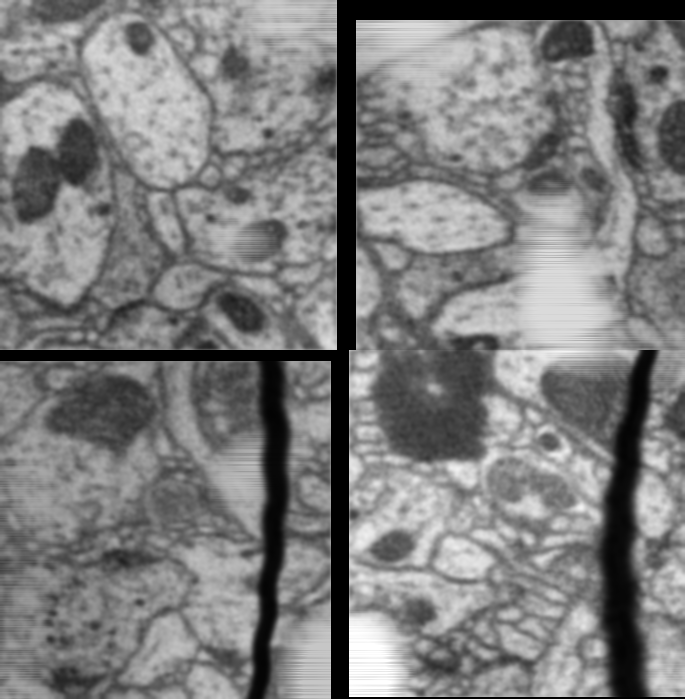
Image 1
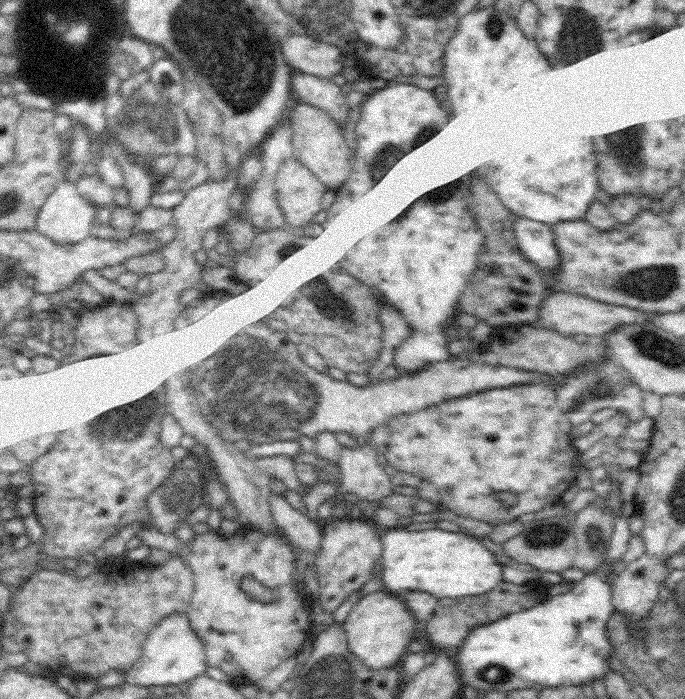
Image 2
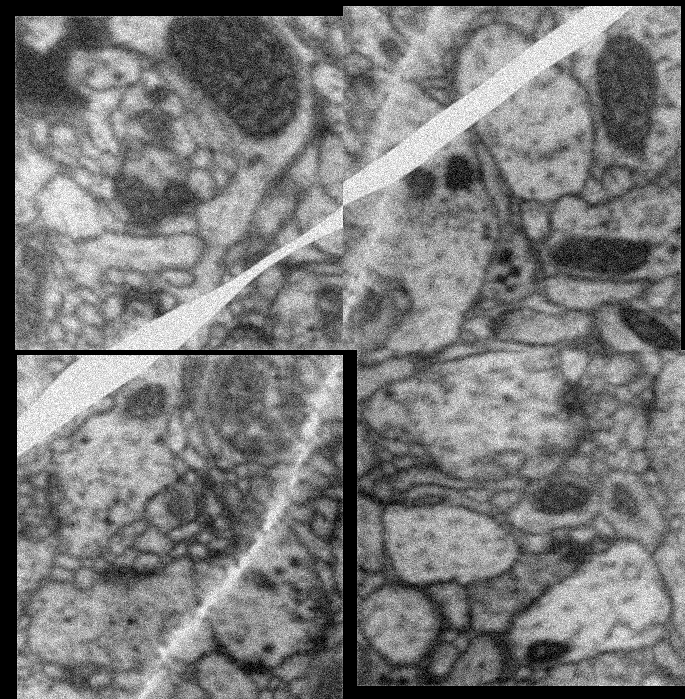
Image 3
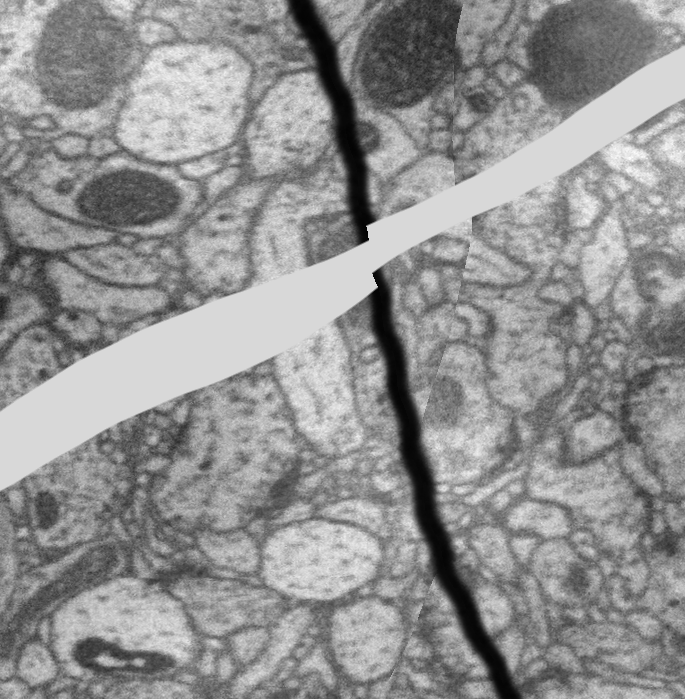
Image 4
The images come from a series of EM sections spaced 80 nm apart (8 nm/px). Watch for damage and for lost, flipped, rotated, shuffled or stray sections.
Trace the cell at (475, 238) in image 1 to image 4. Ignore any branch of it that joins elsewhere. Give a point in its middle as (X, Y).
(316, 560)

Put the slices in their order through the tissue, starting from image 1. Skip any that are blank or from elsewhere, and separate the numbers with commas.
1, 2, 3, 4

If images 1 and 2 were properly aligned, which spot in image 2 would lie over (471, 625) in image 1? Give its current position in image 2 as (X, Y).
(76, 284)

